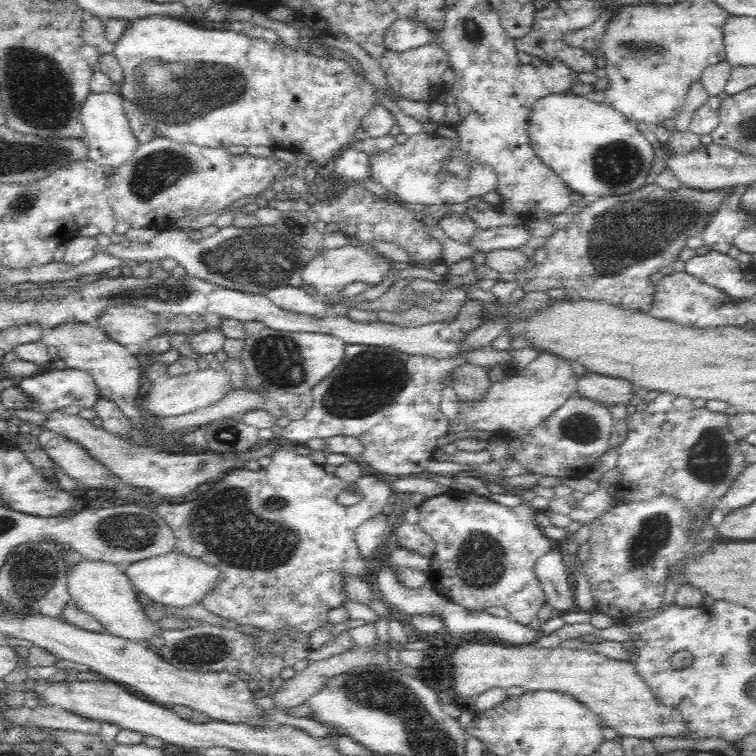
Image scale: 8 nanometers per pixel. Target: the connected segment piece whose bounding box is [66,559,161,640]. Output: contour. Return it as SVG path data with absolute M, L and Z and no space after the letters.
M84 560L66 570L67 590L71 597L71 603L80 611L92 616L111 635L128 639L152 639L160 635L158 624L147 620L145 611L140 602L140 597L132 587L130 579L124 569L111 562Z

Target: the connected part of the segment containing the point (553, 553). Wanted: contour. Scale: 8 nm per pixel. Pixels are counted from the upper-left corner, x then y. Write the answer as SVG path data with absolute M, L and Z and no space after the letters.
M550 549L548 554L538 558L535 573L552 609L566 613L575 610L575 592L568 583L570 570L564 565L560 551Z

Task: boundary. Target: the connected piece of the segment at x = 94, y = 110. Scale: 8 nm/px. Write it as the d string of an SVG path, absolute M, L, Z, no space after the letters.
M90 90L88 96L84 98L79 117L84 128L84 143L90 151L89 159L108 170L119 168L133 156L138 146L124 111L123 99L116 90L110 92Z

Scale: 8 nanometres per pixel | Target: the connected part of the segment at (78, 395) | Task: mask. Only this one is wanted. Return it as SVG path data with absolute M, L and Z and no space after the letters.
M48 366L42 373L17 381L37 406L35 410L62 410L75 404L92 409L99 393L92 375L83 370L56 370Z

